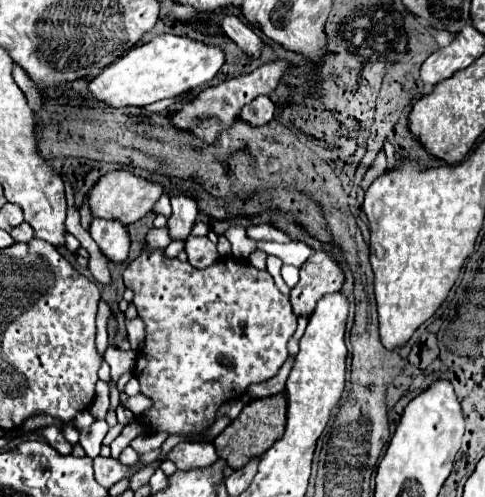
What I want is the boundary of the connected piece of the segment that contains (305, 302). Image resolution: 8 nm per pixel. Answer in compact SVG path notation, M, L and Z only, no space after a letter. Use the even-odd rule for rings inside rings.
M315 251L301 267L301 279L291 289L289 299L297 317L309 317L321 297L337 293L343 285L339 263L327 251Z

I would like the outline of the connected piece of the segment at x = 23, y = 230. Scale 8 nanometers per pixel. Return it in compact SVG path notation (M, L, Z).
M21 223L11 231L11 237L15 241L31 241L33 239L33 229L27 223Z

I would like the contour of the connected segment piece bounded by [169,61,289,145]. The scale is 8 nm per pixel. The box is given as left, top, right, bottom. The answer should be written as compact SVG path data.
M283 61L265 63L265 65L257 67L253 73L249 73L249 75L227 79L227 81L223 81L219 85L213 85L213 87L205 87L191 101L185 101L179 111L171 113L169 121L173 123L175 129L179 129L179 131L191 131L201 141L205 141L209 145L215 145L215 143L219 143L219 135L223 131L227 131L235 123L235 119L239 117L241 107L245 103L251 103L259 95L269 95L277 87L277 81L281 79L281 75L283 75L283 71L287 67L289 65L283 63Z

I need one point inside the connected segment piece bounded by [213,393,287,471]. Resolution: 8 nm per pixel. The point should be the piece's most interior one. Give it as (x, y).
(261, 423)

